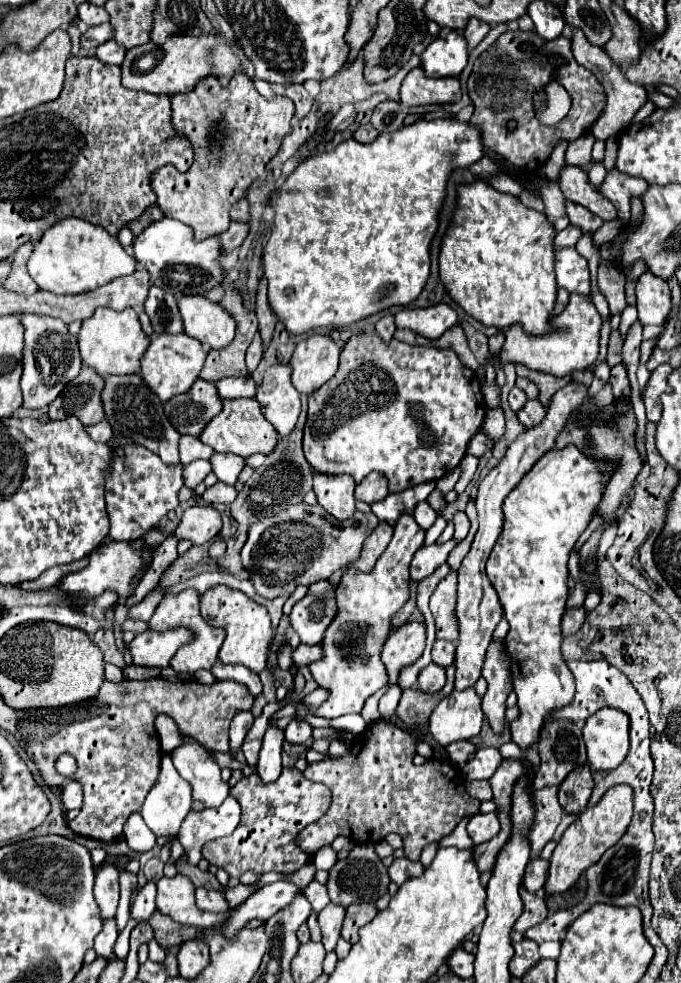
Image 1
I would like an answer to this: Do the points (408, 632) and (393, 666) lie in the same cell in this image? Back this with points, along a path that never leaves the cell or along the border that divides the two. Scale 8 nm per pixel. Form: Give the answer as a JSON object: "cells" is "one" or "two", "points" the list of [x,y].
{"cells":"one","points":[[401,641]]}

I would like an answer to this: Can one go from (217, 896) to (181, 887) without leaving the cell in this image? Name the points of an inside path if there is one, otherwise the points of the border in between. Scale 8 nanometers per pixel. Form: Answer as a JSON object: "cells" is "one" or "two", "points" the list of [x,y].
{"cells":"two","points":[[196,888],[196,903],[199,909],[202,909],[206,912],[219,914],[228,911],[230,908]]}

